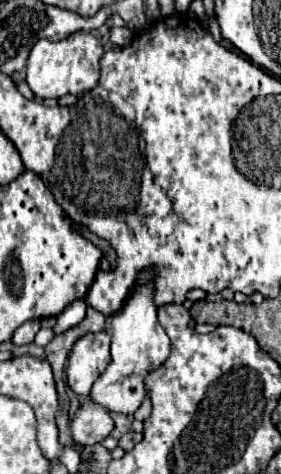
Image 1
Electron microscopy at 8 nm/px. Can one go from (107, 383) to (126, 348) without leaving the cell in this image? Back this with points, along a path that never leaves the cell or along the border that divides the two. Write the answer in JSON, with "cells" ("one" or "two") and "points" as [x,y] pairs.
{"cells":"one","points":[[117,367]]}

